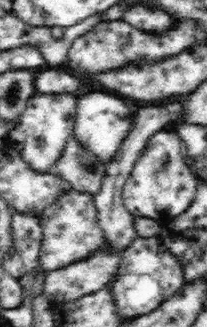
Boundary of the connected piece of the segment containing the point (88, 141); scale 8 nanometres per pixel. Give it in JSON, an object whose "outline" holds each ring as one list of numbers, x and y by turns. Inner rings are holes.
{"outline":[[113,95,87,97,87,101,77,103,73,136,81,141,83,146,90,148,90,152,94,153,95,157,101,158,107,165,107,163,113,161,113,157,119,151,123,139,131,131,132,125,133,115,121,99,117,99]]}

